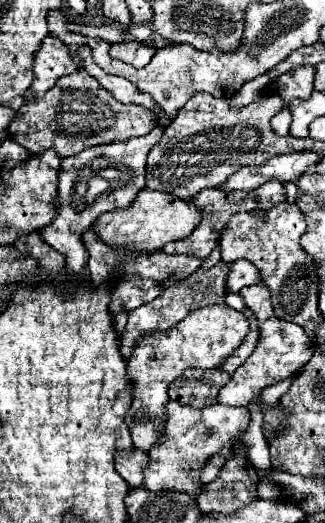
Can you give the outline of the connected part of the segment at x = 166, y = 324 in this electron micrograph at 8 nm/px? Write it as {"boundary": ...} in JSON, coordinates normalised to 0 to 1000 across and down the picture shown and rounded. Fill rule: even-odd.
{"boundary":[[[674,499],[662,511],[649,514],[606,514],[588,522],[582,533],[508,553],[483,572],[471,572],[465,579],[452,583],[434,583],[428,591],[409,591],[397,598],[397,614],[385,621],[385,633],[378,633],[378,652],[372,652],[372,679],[385,690],[397,690],[403,675],[409,675],[409,663],[415,656],[428,652],[428,644],[440,644],[446,637],[458,633],[514,633],[526,629],[545,614],[569,610],[588,595],[612,591],[612,587],[631,587],[640,583],[662,583],[692,579],[692,564],[698,564],[698,514],[711,514],[711,503],[692,503],[692,499]]]}

